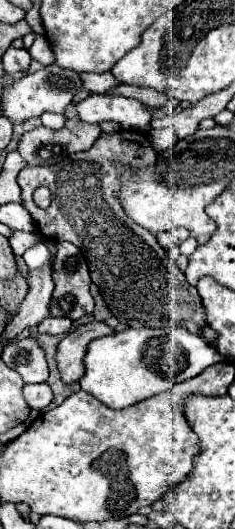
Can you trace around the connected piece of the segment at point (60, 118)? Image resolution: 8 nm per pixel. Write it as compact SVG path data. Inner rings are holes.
M43 113L43 115L41 115L41 121L43 121L43 125L47 125L47 127L51 127L51 129L61 129L63 123L65 123L65 115Z

